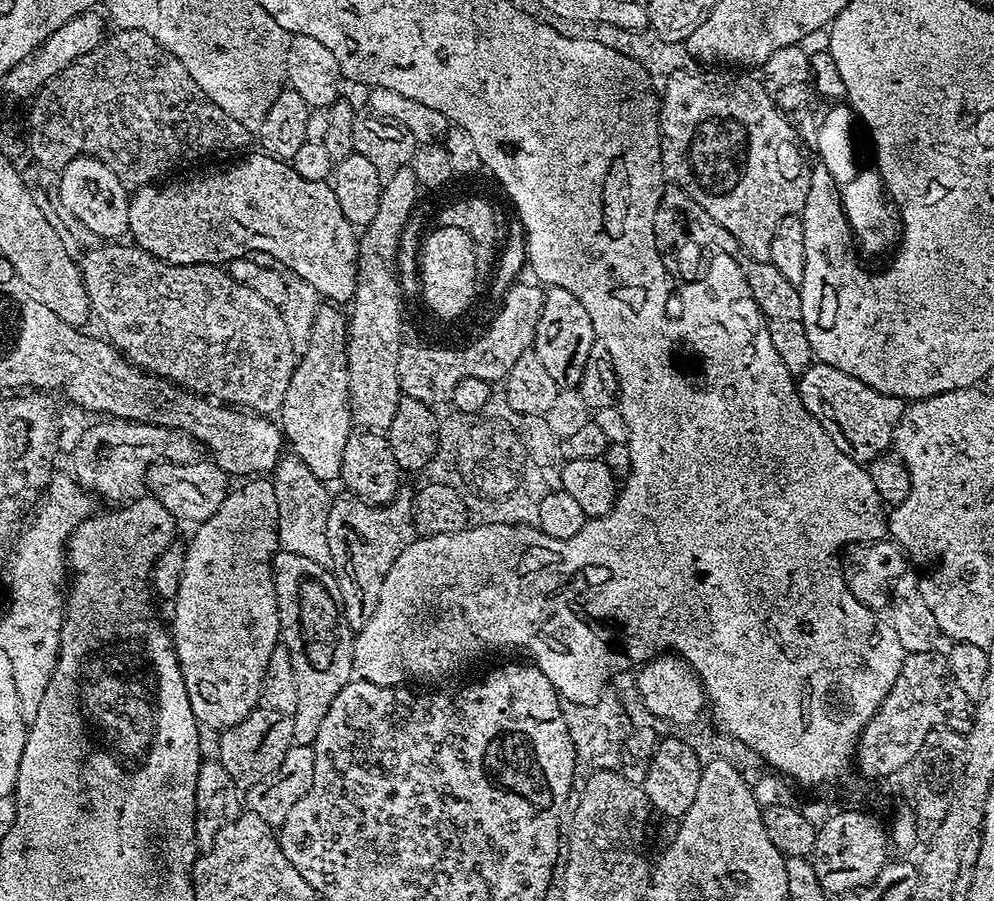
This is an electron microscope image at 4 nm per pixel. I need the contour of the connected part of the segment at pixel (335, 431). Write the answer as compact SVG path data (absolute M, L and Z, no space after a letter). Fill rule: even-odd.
M322 306L318 310L307 335L308 349L297 359L290 386L286 386L286 398L282 398L278 413L278 423L287 447L302 458L316 478L325 482L339 477L343 450L346 449L348 437L354 432L348 400L349 321L339 310L336 306Z

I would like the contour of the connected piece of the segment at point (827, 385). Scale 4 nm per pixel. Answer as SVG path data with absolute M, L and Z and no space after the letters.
M819 362L813 365L803 372L801 378L799 375L796 382L802 404L819 421L824 422L826 419L840 430L839 435L842 438L844 436L847 441L845 443L848 445L849 453L858 461L862 458L862 448L858 448L858 442L864 442L860 438L878 438L878 408L898 408L897 397L875 391L873 387L859 382L858 378L843 373L837 367Z

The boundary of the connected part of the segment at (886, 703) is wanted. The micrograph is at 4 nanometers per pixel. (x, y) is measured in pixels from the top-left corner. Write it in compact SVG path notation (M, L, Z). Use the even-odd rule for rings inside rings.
M940 650L907 653L894 686L882 702L884 716L888 716L888 708L900 708L900 716L908 720L908 728L916 728L920 736L926 736L932 729L941 726L966 734L971 730L976 717L976 705L977 701L967 697L965 691L955 682L949 657ZM904 700L908 700L908 704L904 704Z

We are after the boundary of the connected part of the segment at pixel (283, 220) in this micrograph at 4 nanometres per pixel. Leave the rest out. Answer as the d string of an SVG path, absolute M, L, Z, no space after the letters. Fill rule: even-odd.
M257 152L250 156L245 155L241 164L236 164L230 167L226 172L218 174L210 174L200 180L194 180L186 186L176 188L156 188L160 187L154 184L144 185L137 189L130 198L129 206L129 235L134 236L133 240L139 247L144 248L148 253L154 257L158 257L169 264L215 264L222 266L227 264L230 260L243 259L244 255L250 252L262 252L269 254L269 259L275 263L282 263L287 271L292 270L292 274L304 281L308 281L314 285L315 290L319 292L321 297L328 296L336 304L349 303L354 297L354 288L356 284L356 270L358 260L358 232L356 227L349 222L348 218L342 213L342 207L338 203L338 198L334 192L333 187L326 182L310 181L302 178L296 168L287 161L279 160L275 156L271 156L265 152Z

